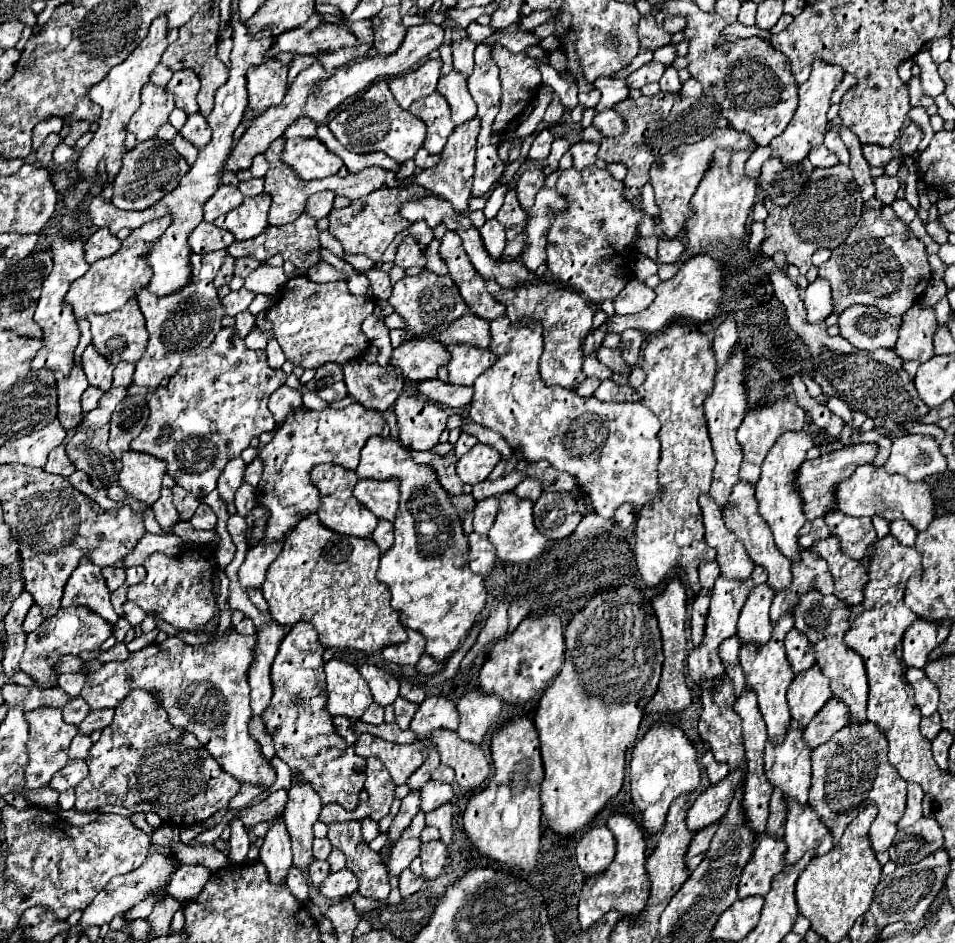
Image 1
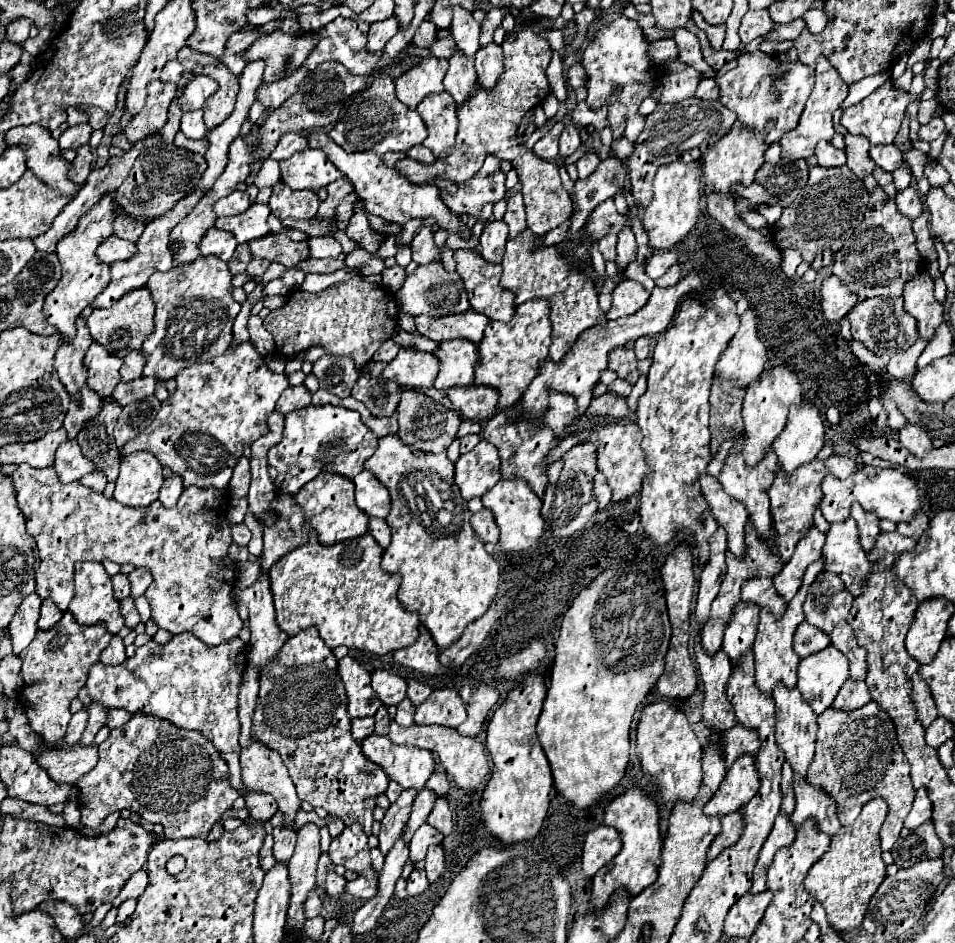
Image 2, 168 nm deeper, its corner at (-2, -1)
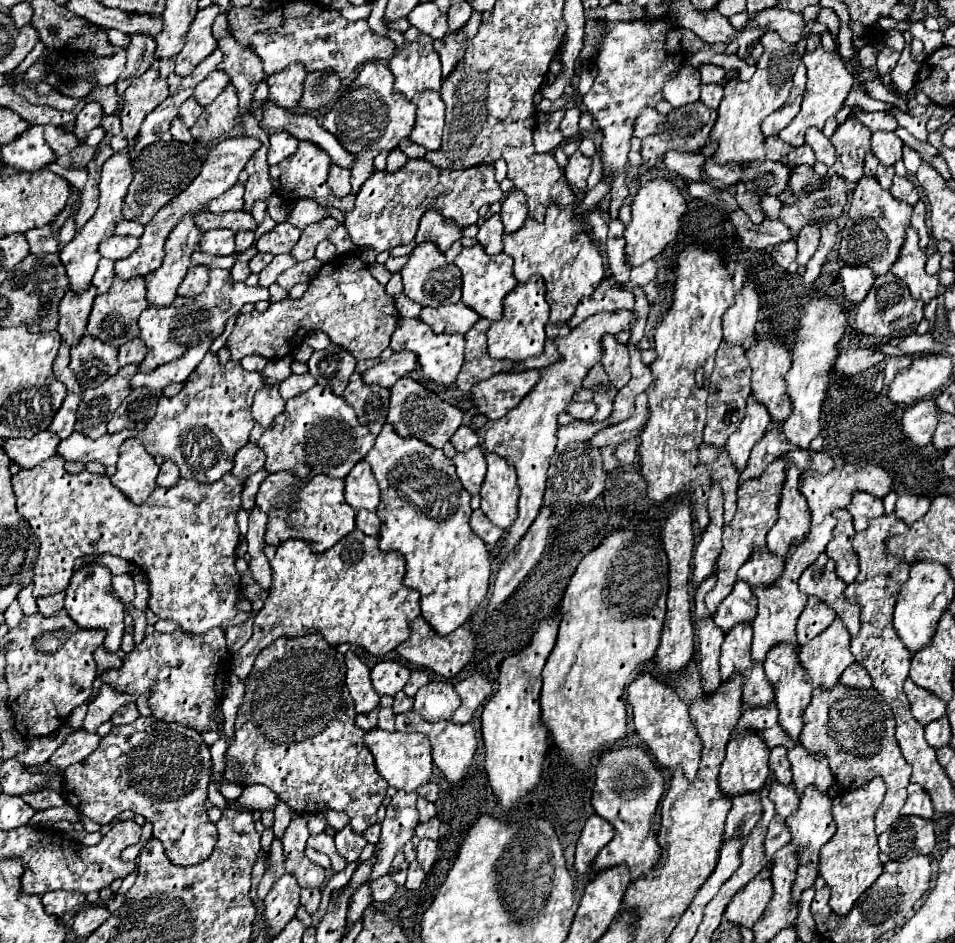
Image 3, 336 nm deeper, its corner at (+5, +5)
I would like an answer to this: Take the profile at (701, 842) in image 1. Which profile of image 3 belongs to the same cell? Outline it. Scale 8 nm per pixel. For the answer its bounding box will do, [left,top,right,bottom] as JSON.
[725,792,763,840]

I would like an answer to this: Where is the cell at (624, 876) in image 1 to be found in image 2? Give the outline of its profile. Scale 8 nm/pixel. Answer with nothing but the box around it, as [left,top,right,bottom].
[592,788,662,900]

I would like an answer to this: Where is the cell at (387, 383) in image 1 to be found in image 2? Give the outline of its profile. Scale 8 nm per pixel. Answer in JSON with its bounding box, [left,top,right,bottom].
[352,372,400,416]

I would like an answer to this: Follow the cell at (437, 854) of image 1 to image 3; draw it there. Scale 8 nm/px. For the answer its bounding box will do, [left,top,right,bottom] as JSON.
[417,838,437,872]

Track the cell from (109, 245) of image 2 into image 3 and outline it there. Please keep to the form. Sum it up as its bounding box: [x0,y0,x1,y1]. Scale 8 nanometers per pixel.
[99,236,139,260]

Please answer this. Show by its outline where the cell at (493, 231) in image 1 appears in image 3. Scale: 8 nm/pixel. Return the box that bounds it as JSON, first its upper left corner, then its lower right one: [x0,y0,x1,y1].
[477,214,503,254]

